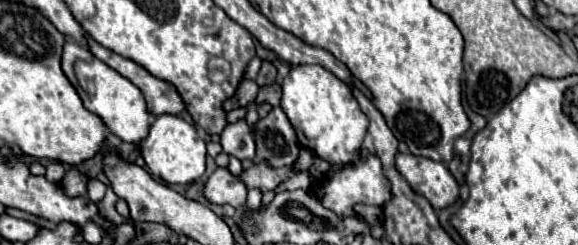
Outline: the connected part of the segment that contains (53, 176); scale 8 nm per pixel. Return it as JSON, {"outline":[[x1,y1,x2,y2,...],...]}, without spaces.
{"outline":[[50,162,46,166,46,178,50,182,60,182,62,176,64,176,64,164,62,162]]}

